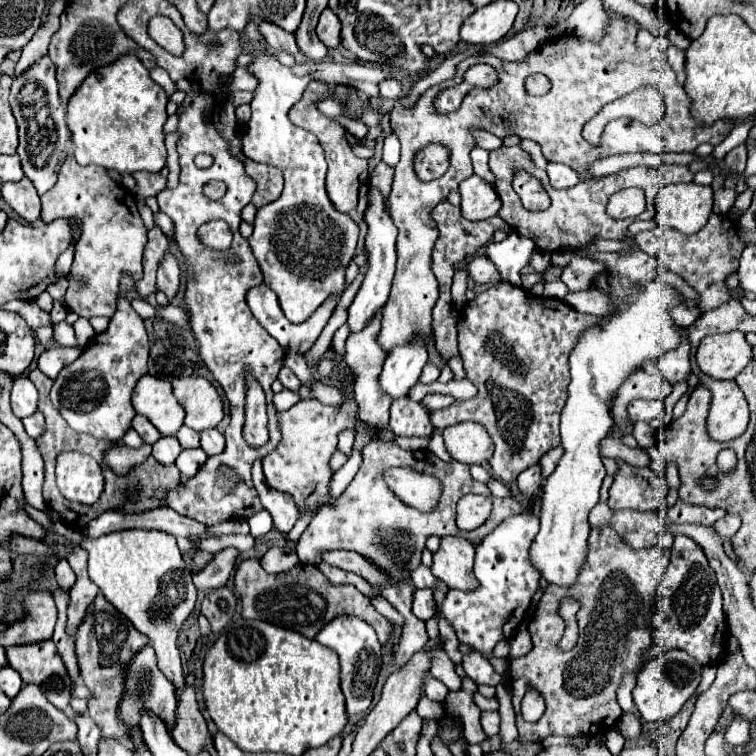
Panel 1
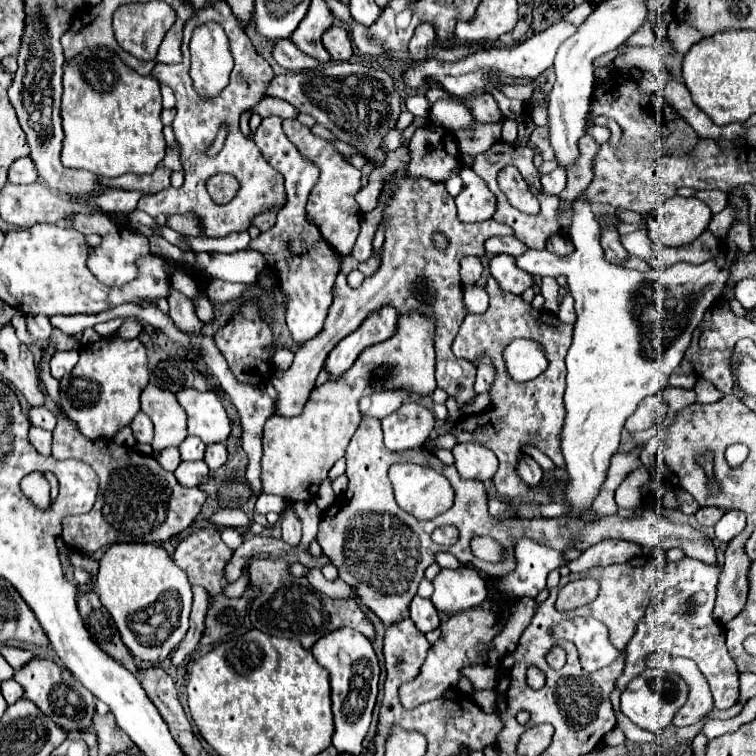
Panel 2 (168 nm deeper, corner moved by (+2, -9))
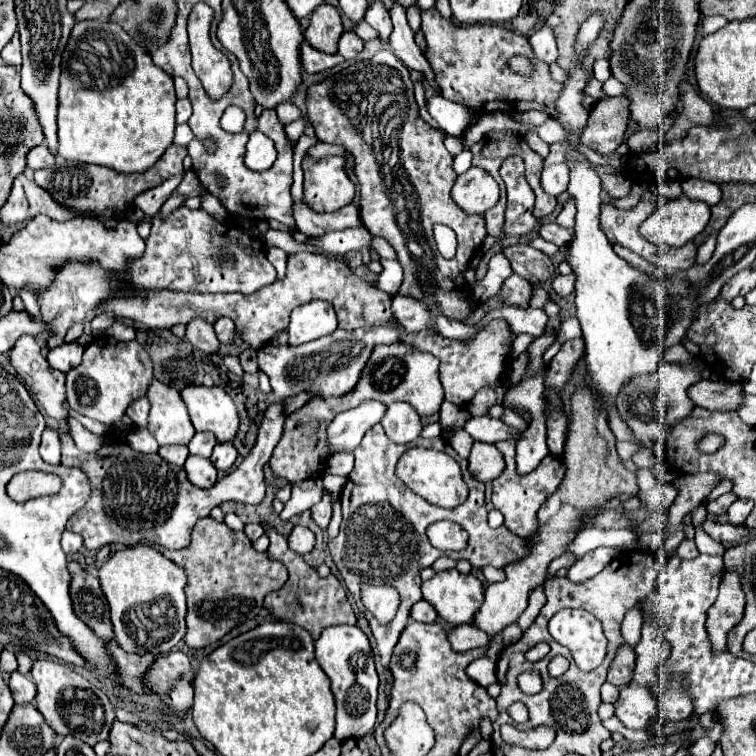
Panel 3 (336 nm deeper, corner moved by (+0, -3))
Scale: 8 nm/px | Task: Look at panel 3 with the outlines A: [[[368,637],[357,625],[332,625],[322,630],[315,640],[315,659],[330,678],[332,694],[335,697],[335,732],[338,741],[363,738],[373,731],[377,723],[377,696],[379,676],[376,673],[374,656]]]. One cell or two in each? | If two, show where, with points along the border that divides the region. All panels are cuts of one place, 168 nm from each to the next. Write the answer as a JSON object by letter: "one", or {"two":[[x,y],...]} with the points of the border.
{"A":"one"}

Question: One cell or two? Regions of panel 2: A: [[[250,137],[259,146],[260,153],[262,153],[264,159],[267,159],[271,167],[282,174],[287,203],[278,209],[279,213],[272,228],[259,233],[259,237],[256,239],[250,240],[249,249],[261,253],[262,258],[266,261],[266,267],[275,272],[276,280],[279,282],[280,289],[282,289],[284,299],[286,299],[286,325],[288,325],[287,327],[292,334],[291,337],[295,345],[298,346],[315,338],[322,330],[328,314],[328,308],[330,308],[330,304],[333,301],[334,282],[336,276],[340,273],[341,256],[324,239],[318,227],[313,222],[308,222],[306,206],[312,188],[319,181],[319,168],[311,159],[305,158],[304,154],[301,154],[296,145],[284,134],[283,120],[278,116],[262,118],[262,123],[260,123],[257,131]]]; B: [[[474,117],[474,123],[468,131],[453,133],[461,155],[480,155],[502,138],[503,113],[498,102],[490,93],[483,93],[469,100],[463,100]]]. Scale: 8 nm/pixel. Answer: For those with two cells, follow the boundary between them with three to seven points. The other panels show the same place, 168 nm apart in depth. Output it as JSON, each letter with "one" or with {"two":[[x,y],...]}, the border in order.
{"A":"one","B":{"two":[[502,117],[497,121],[489,123],[475,121]]}}

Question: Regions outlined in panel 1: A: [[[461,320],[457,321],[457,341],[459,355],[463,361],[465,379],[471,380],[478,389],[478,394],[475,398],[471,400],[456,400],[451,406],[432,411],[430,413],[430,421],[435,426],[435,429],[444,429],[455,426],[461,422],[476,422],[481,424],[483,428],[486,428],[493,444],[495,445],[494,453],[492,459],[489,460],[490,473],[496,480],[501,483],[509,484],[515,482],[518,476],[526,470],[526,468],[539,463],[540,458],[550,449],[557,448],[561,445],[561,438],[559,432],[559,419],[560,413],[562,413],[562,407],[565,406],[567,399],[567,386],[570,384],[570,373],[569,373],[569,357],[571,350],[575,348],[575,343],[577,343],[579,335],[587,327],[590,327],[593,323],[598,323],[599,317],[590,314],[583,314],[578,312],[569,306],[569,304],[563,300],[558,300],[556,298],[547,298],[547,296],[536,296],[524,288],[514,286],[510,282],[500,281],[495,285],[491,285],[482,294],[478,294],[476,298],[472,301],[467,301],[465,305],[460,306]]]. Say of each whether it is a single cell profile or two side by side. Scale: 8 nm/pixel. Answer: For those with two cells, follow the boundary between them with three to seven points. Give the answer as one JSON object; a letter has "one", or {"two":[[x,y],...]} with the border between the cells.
{"A":"one"}

